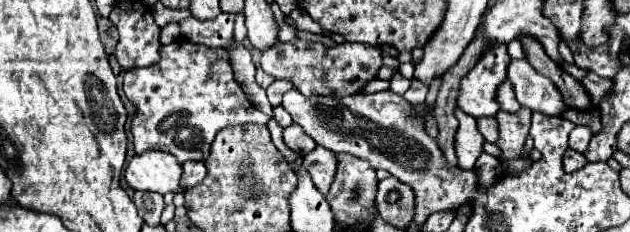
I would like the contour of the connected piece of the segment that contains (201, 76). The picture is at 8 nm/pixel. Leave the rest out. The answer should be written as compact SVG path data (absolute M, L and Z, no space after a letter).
M178 38L168 46L160 48L160 60L146 68L132 68L124 74L124 94L136 106L136 114L132 118L132 138L136 154L144 154L148 150L160 150L174 154L180 164L188 160L206 160L210 146L216 134L234 124L268 124L268 116L260 112L236 84L232 66L228 62L228 52L224 48L208 48L202 44L194 44L190 40Z

